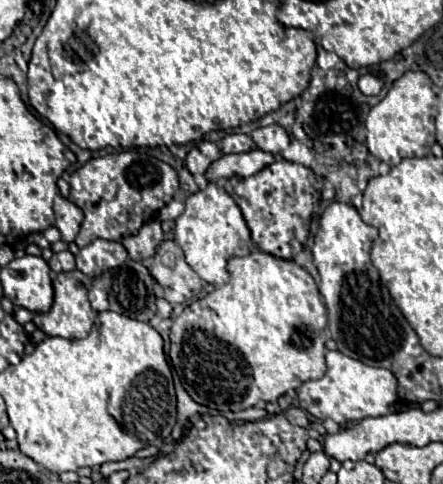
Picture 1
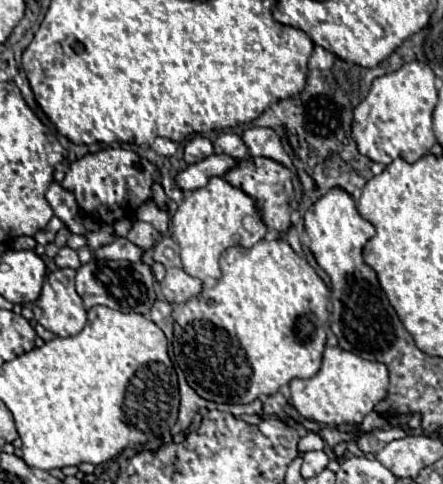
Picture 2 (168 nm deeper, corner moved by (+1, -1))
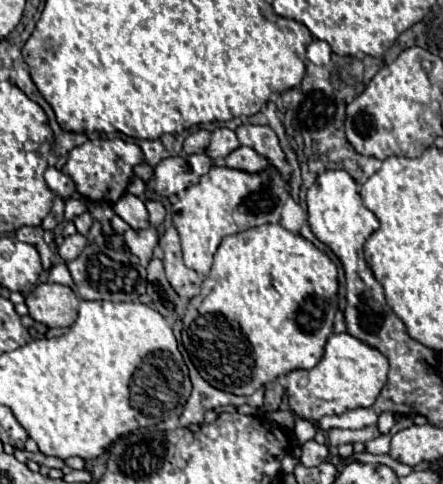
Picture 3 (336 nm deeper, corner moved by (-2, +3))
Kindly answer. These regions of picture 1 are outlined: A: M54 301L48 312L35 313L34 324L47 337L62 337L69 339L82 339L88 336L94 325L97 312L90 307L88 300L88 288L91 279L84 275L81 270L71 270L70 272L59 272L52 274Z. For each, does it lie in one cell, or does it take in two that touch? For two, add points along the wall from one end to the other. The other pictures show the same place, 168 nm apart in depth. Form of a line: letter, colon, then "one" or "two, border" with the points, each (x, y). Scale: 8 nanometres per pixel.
A: one

